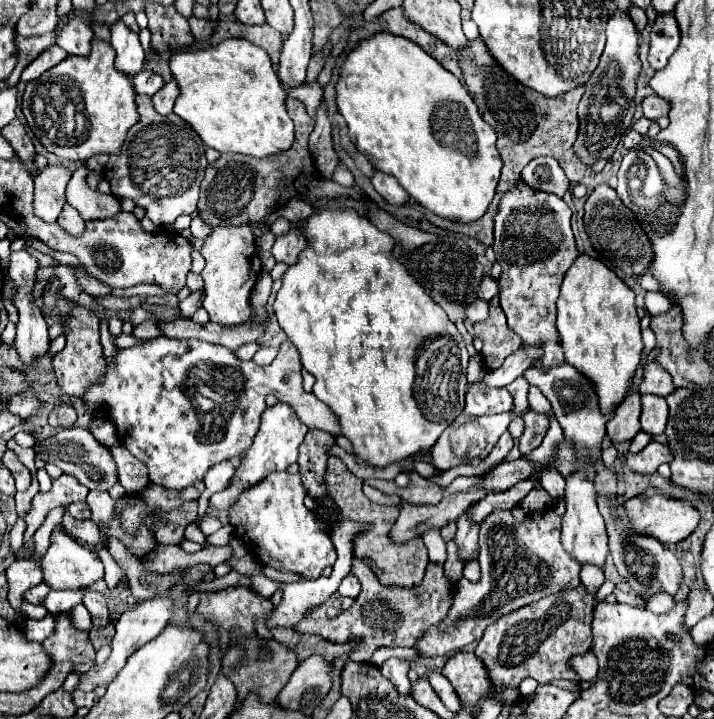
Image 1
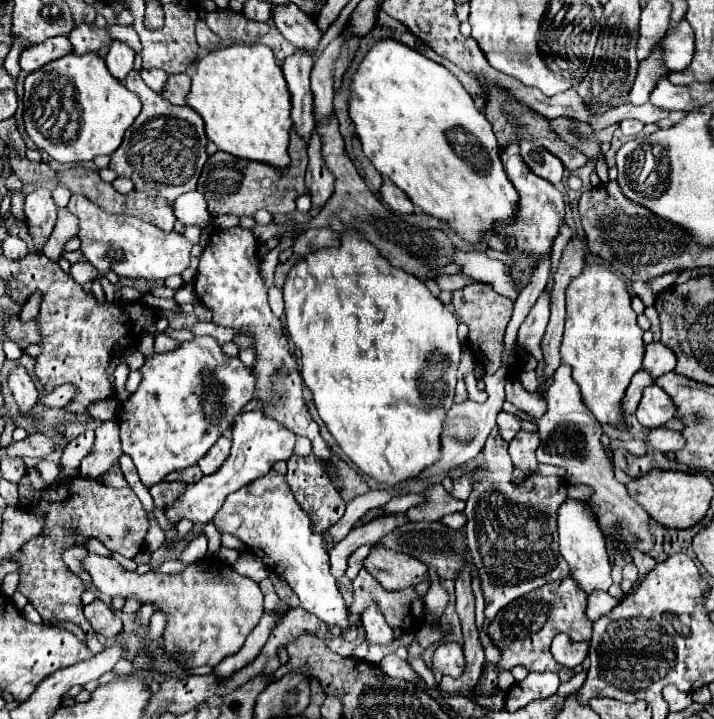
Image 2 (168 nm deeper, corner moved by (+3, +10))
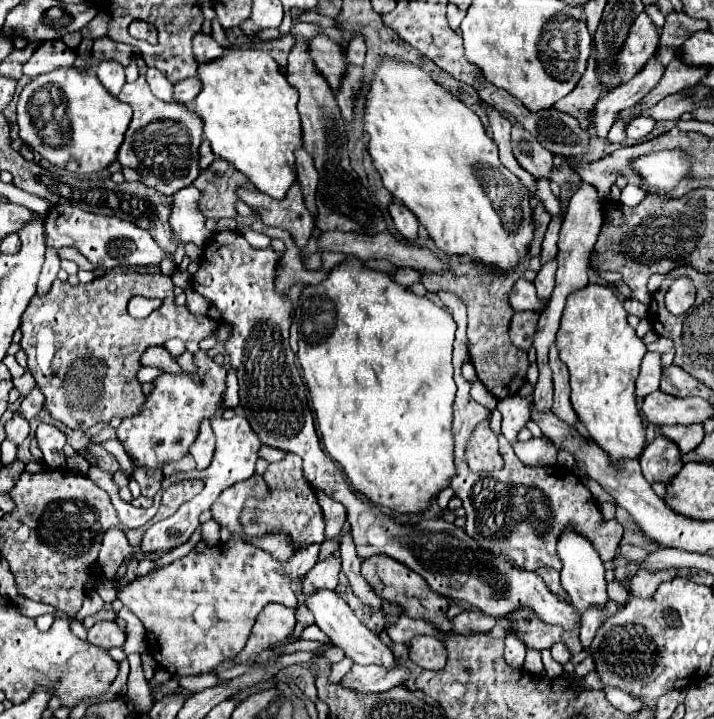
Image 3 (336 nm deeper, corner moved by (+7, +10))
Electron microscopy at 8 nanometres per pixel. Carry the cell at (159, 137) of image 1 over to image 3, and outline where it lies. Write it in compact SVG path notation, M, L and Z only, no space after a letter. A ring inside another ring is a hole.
M141 62L139 66L139 78L133 84L125 84L117 96L119 100L133 106L133 120L125 132L117 160L123 168L133 168L139 174L139 182L145 186L171 196L177 190L191 186L199 176L199 144L203 136L203 122L185 104L163 102L155 98L145 80L145 66Z

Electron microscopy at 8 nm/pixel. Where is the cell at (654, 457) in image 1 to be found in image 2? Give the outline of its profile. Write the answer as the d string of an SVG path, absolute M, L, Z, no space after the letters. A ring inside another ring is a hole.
M655 428L649 434L649 444L661 452L677 452L685 446L685 438L681 436L681 432L669 430L669 428Z

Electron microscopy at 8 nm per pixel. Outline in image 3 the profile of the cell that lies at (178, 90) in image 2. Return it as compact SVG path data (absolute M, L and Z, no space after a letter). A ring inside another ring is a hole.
M193 76L193 78L185 78L185 80L177 82L175 88L173 88L173 94L175 94L175 98L177 98L179 102L183 102L183 104L193 102L195 96L199 94L199 78Z

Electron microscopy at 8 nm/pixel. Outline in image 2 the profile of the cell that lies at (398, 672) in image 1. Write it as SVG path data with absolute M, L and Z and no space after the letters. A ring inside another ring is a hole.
M369 606L367 612L363 612L361 616L361 622L365 626L365 632L367 632L367 640L369 644L391 644L393 642L393 630L391 626L387 626L381 610L377 606Z

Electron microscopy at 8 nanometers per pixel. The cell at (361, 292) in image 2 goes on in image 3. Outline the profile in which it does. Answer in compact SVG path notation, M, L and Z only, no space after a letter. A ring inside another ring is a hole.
M347 256L345 262L335 264L327 278L319 284L307 284L299 292L299 298L293 304L295 308L295 320L299 324L299 364L303 368L303 378L310 395L311 407L314 410L325 450L329 456L343 466L343 472L347 474L351 486L367 498L371 498L377 504L395 508L399 512L419 512L429 506L429 500L437 496L443 488L447 488L447 482L451 480L451 474L455 474L453 458L451 458L451 404L455 398L455 382L453 382L453 338L455 338L455 320L447 310L431 302L429 298L413 294L407 286L397 284L389 274L373 270L363 264L363 260L355 256Z

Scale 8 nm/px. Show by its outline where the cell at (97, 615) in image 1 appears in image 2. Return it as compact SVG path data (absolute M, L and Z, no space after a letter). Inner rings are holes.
M95 600L95 602L87 604L85 606L85 616L91 622L95 634L99 634L103 638L113 640L123 632L121 618L103 600Z

